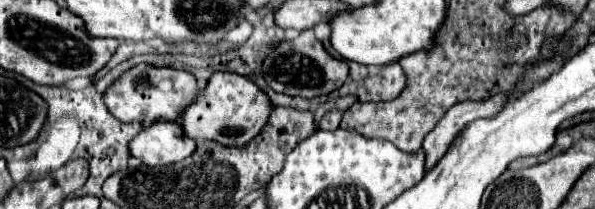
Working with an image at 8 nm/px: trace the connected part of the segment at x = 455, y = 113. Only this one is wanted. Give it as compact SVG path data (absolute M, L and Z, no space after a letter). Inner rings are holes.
M493 96L491 100L483 100L483 102L481 100L479 102L467 100L463 104L455 104L453 108L449 108L447 114L443 116L443 120L423 140L423 148L427 152L425 170L429 170L429 168L433 168L437 164L437 160L443 156L443 152L447 152L445 148L451 144L451 140L467 124L471 124L471 120L495 116L495 112L499 112L499 108L505 102L507 100L503 100L503 96Z

